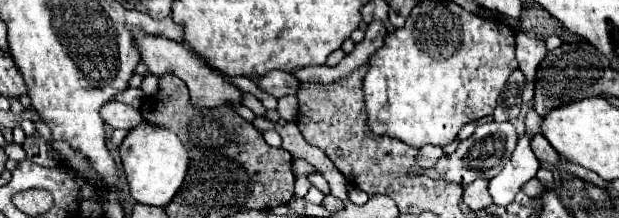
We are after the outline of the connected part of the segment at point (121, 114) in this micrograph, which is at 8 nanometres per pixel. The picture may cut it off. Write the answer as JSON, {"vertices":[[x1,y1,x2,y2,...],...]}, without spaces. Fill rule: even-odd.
{"vertices":[[108,101,106,105,102,105,100,115,104,123,110,125,112,129,132,129,142,123,142,115,138,109,118,101]]}

